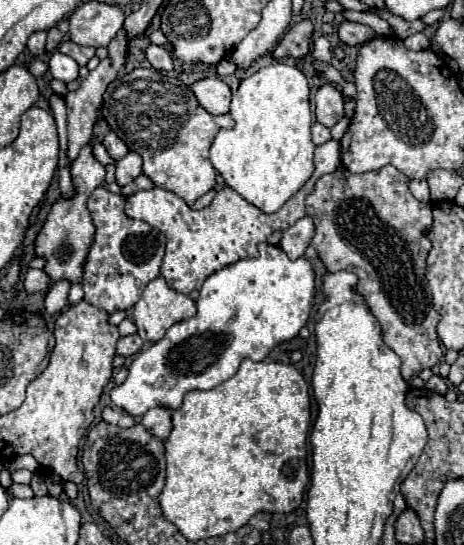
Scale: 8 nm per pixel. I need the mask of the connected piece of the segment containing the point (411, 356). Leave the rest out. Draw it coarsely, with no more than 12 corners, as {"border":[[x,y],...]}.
{"border":[[394,166],[318,180],[312,246],[402,358],[442,360],[432,206]]}

